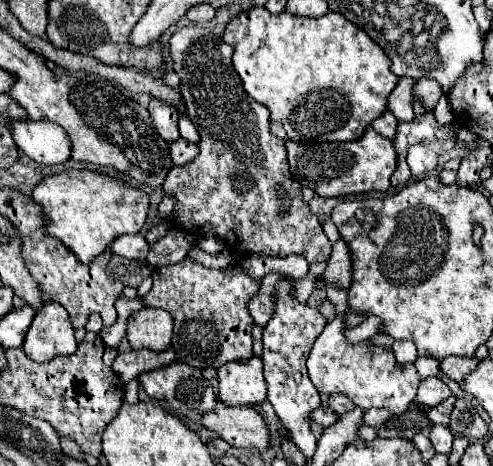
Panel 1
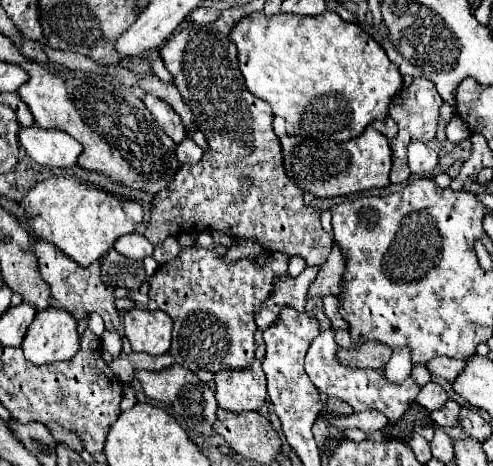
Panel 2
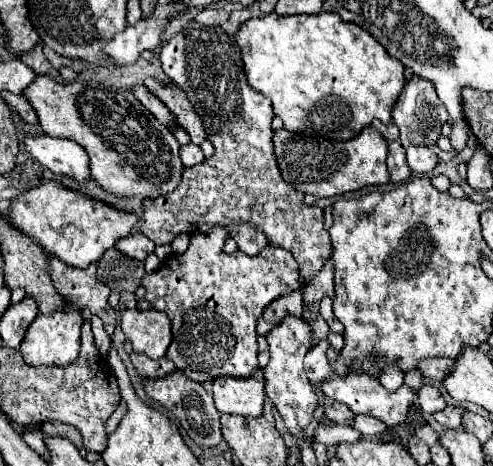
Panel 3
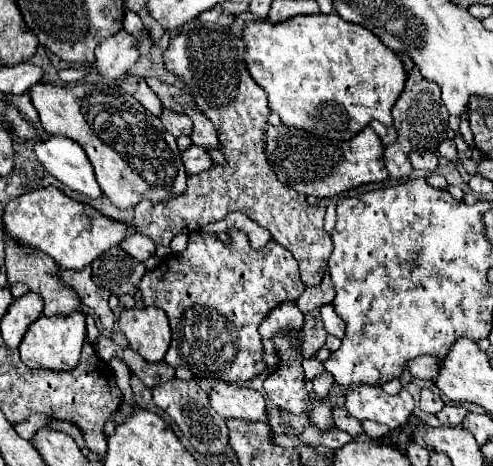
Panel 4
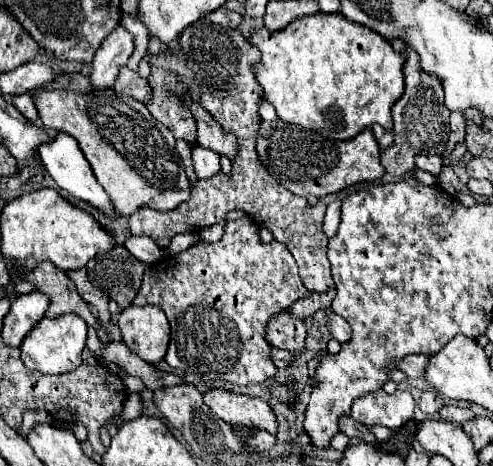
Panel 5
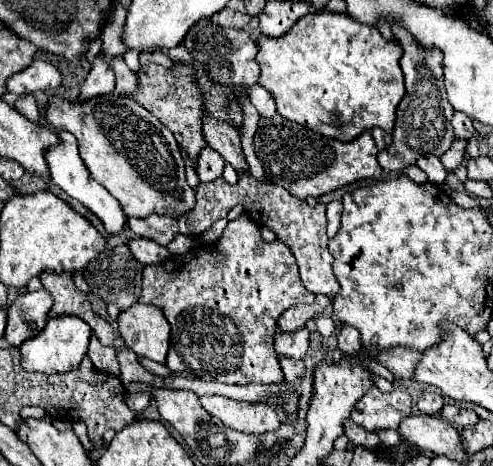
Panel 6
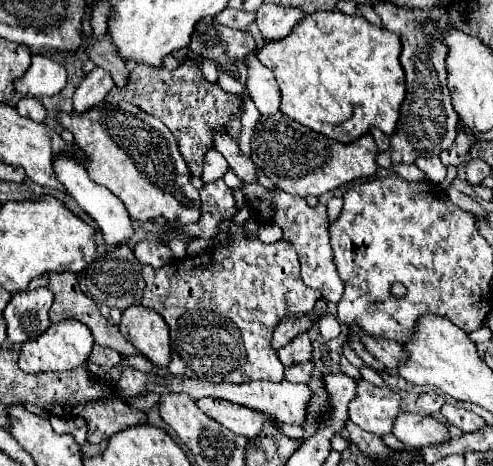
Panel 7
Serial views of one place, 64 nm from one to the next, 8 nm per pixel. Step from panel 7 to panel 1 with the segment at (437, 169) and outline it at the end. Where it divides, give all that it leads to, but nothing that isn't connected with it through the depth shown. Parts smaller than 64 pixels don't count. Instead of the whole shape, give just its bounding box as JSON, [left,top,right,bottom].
[408,144,438,178]

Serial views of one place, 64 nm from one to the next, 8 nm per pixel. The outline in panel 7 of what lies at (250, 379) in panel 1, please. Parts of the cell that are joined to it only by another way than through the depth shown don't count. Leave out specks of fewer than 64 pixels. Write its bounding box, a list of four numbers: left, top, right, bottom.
[198,398,274,438]

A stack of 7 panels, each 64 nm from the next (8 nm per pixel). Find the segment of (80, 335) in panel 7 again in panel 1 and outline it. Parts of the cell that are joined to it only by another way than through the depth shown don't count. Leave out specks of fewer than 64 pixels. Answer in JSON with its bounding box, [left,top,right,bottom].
[24,300,76,362]

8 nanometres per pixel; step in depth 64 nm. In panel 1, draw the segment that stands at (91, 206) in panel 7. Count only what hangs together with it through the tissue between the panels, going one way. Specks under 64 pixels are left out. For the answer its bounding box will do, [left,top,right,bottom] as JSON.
[8,120,70,164]

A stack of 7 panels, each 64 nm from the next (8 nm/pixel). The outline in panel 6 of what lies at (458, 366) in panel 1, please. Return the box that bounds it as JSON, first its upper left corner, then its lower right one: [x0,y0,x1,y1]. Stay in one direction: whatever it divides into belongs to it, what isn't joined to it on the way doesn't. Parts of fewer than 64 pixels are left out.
[378,348,422,378]

